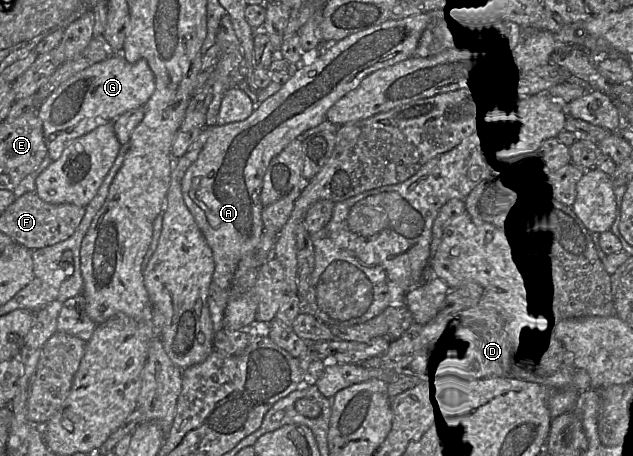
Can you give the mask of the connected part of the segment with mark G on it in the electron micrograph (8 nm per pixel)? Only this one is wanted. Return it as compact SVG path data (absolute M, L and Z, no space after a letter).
M114 54L74 74L60 84L37 109L42 122L47 156L52 161L57 160L72 140L100 125L113 122L129 110L143 107L154 89L154 74L145 59L129 63L123 56Z

